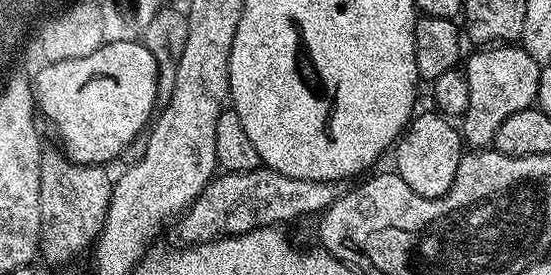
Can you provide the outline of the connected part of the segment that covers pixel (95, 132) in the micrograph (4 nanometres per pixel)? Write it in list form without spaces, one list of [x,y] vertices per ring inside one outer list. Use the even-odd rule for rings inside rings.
[[[142,40],[105,43],[93,55],[53,61],[42,67],[33,78],[37,109],[53,121],[63,140],[62,152],[71,160],[106,166],[114,157],[122,158],[125,147],[152,124],[161,62]]]

